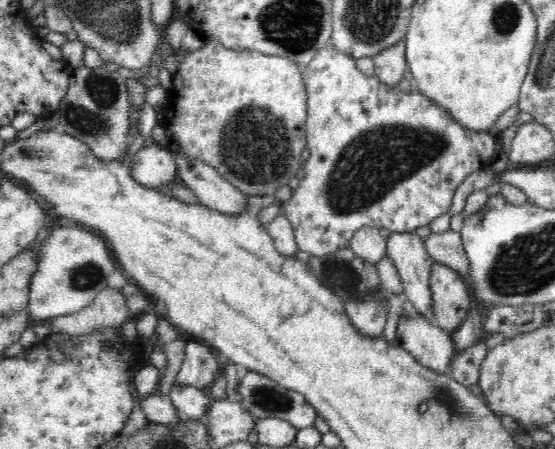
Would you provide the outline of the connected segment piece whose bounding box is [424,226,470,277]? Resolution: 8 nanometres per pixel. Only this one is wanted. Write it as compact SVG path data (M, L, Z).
M457 226L443 234L432 233L424 239L424 246L434 262L449 266L462 277L468 277L470 274L470 261Z

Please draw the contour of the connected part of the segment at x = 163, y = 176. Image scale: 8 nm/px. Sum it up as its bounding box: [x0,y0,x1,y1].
[131,142,177,189]

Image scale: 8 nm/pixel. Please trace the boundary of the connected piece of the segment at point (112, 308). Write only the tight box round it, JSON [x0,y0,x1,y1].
[51,287,131,336]

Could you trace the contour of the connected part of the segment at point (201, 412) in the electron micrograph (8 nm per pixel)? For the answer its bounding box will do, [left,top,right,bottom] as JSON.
[169,382,210,421]

